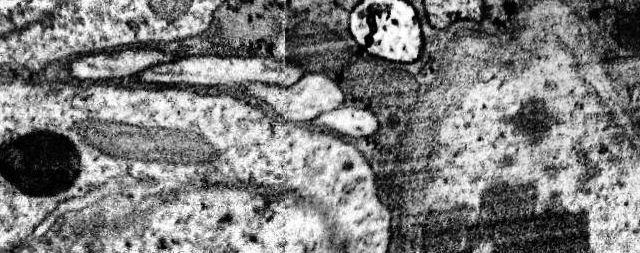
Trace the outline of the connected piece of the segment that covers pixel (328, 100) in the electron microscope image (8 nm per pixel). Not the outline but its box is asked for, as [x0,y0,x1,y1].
[245,74,343,124]

